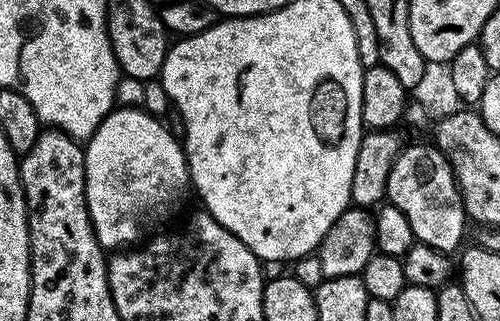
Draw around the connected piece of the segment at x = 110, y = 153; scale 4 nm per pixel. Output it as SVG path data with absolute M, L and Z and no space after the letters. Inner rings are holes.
M139 106L116 107L85 144L85 198L95 237L105 250L123 250L140 243L139 228L159 212L159 204L179 200L189 192L187 153L180 141L158 120Z

